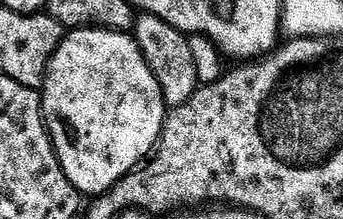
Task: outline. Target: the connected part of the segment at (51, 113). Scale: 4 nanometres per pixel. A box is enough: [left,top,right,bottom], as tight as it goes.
[39,27,167,197]

